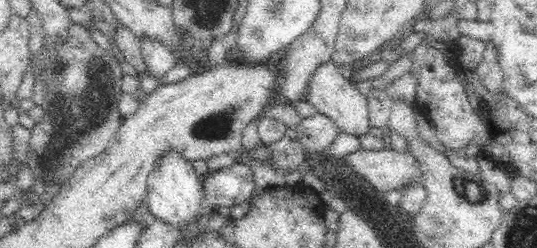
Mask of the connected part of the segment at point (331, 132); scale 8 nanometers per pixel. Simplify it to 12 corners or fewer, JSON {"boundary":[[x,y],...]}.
{"boundary":[[316,113],[295,126],[307,152],[326,151],[340,133]]}

